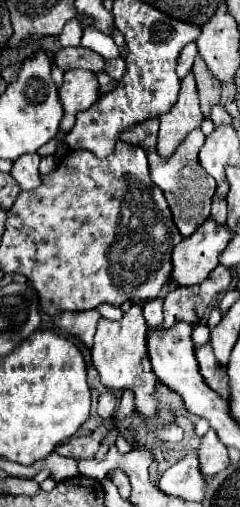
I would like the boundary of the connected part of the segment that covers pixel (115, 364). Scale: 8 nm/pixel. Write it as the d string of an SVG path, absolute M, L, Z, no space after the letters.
M133 304L133 308L125 312L123 318L117 322L101 318L97 324L97 334L95 334L95 344L91 348L91 354L103 386L109 390L131 388L135 392L137 412L141 412L143 416L153 416L159 410L157 400L153 398L157 376L153 374L147 356L147 328L149 326L137 304Z

